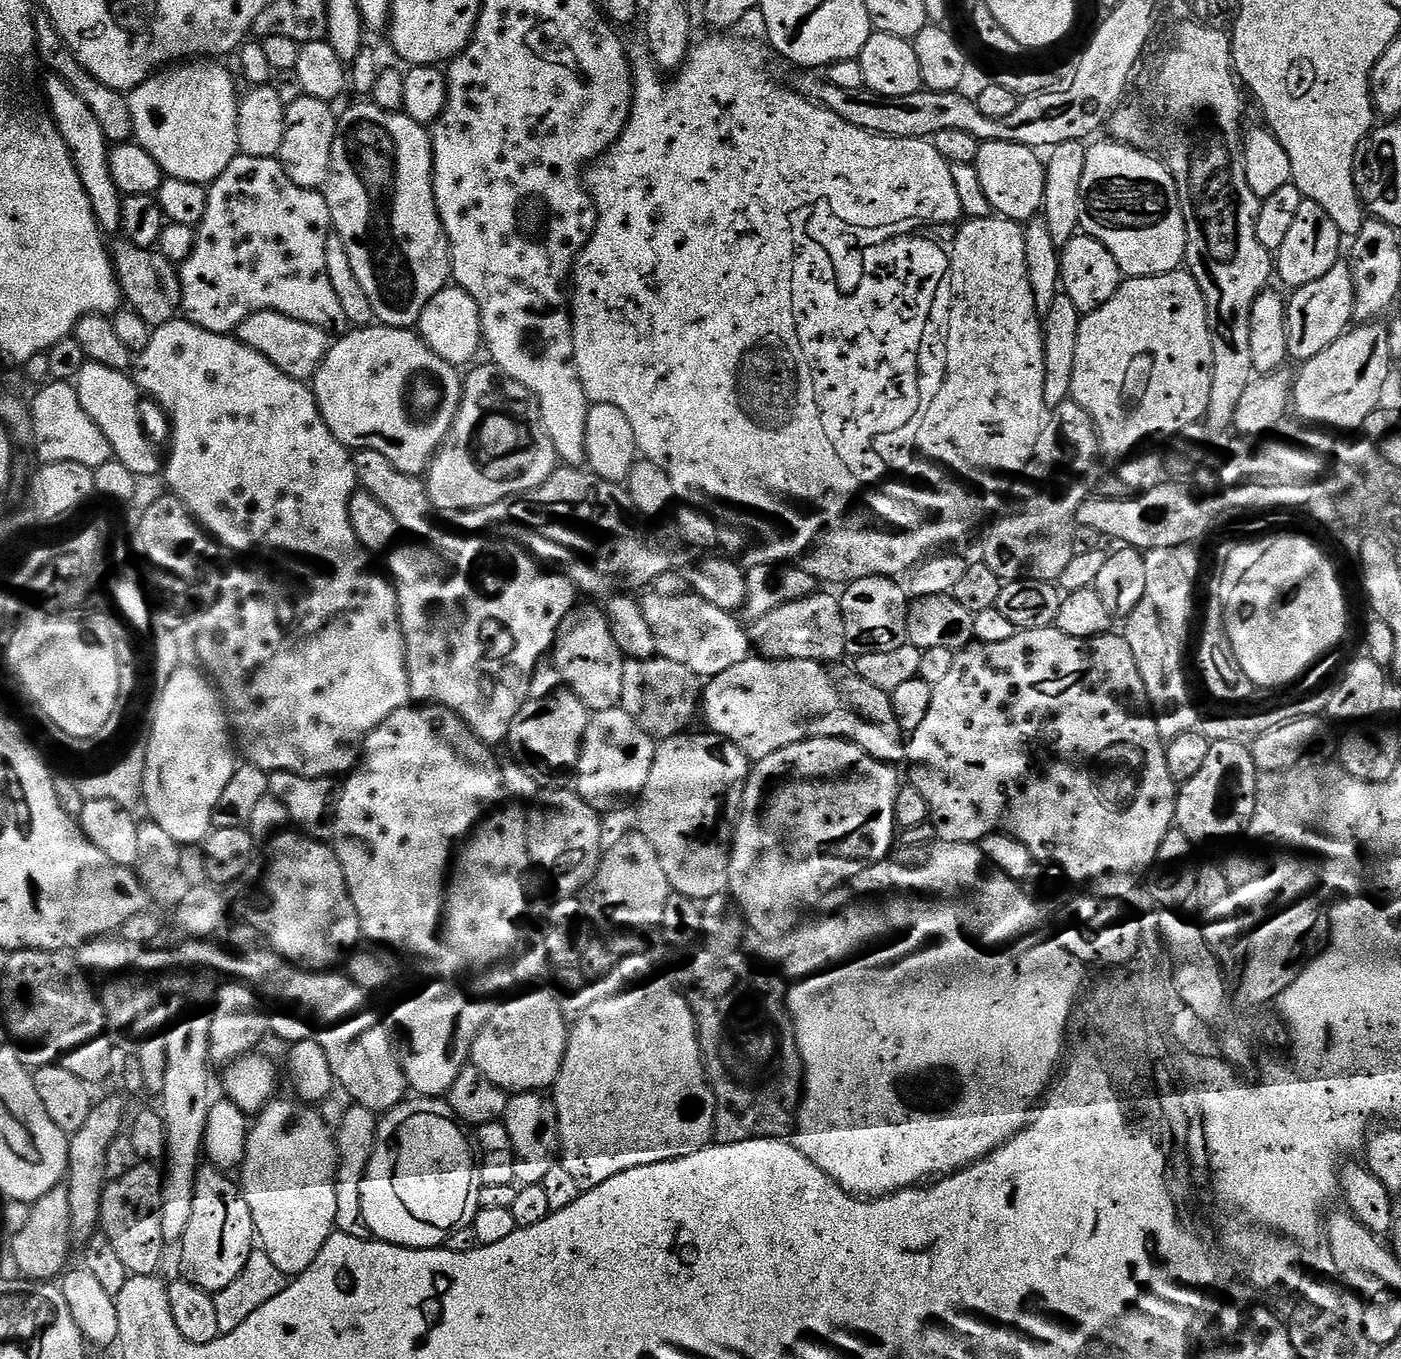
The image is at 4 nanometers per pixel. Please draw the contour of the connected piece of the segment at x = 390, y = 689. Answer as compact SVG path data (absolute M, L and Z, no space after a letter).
M175 318L166 325L157 327L153 331L152 337L148 340L148 345L145 346L134 360L134 379L136 387L141 393L153 396L162 407L168 411L168 416L172 419L172 453L166 456L166 467L163 469L162 475L170 489L171 495L177 496L184 505L188 507L188 511L196 517L196 521L200 523L200 527L208 533L209 536L218 541L219 547L225 553L233 552L234 555L240 556L240 565L237 568L227 569L226 575L220 581L220 592L216 595L216 600L207 605L206 611L199 617L200 629L196 632L196 656L201 660L203 671L214 681L215 687L218 689L225 705L226 711L230 717L231 727L234 729L235 739L244 747L247 763L258 766L262 770L266 770L269 774L273 772L293 772L294 774L302 774L303 776L331 776L339 777L341 774L347 774L352 771L360 762L360 754L364 751L364 744L370 738L370 734L382 722L386 722L386 718L390 718L390 714L394 714L394 710L405 707L409 703L410 697L410 682L408 681L408 667L406 666L406 642L404 641L404 631L402 630L402 622L400 621L400 607L398 606L398 598L396 597L396 585L383 571L375 572L368 565L370 553L368 549L363 548L358 542L358 538L354 534L354 526L350 526L350 498L358 491L356 482L356 461L353 453L345 448L342 442L338 442L338 438L334 438L334 434L330 430L330 426L326 426L326 422L320 413L320 407L316 401L316 394L305 381L295 380L286 374L282 374L282 370L278 370L278 366L274 366L274 362L270 362L262 354L258 354L254 350L250 350L250 346L246 346L241 340L237 340L235 335L229 334L214 334L210 330L202 330L197 324L191 324L186 318Z

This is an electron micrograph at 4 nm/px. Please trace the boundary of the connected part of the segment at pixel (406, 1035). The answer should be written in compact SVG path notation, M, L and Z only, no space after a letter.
M497 966L481 975L479 978L473 979L476 980L472 984L472 992L467 992L464 988L459 988L459 983L456 982L449 982L447 979L444 978L436 978L433 979L431 982L428 982L428 985L425 986L424 989L421 990L421 992L416 992L413 994L413 996L408 996L405 998L404 1001L401 1002L401 1004L396 1004L392 1008L392 1020L390 1019L390 1024L393 1029L401 1028L400 1036L402 1039L404 1039L404 1048L402 1044L402 1063L404 1066L404 1076L408 1080L408 1086L409 1089L417 1097L420 1098L440 1098L443 1097L445 1094L448 1093L450 1090L450 1086L454 1086L454 1082L458 1082L458 1074L462 1074L462 1070L466 1067L469 1067L470 1064L470 1057L472 1055L472 1047L474 1046L474 1042L478 1038L478 1034L480 1031L482 1031L483 1028L485 1028L492 1020L493 1016L496 1015L498 1011L498 1004L497 1001L492 1001L490 997L488 996L500 996L503 997L505 994L503 992L508 992L511 990L512 987L515 986L516 982L518 983L518 976L515 971L510 967L508 969L508 966Z

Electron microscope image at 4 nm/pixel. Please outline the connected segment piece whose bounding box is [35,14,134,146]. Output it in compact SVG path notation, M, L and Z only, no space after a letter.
M37 15L35 22L36 50L39 59L43 63L45 60L49 66L47 69L63 78L73 88L74 93L78 94L82 101L90 106L92 113L98 118L99 125L102 126L102 131L109 145L129 143L133 139L134 118L130 114L127 95L106 86L102 82L98 82L98 78L94 78L94 74L90 74L90 70L86 70L86 66L82 66L82 62L78 62L78 58L70 50L70 46L66 46L62 34L58 34L54 22L48 15Z

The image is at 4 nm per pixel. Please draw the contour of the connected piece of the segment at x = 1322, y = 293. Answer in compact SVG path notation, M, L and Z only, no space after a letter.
M1341 262L1318 282L1295 289L1286 304L1286 342L1293 361L1303 362L1322 354L1337 338L1348 331L1354 320L1354 278L1351 267Z

